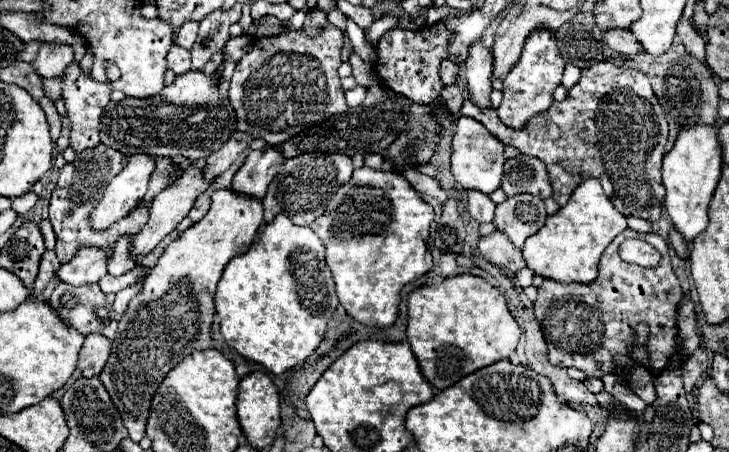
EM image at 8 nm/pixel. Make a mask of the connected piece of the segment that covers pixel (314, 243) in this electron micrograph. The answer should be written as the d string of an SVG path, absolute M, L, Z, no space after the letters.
M278 214L270 224L262 224L250 246L242 256L228 262L216 288L216 314L220 316L220 332L224 340L244 358L262 364L272 374L282 374L304 362L322 342L328 320L338 306L334 280L324 262L324 244L312 228L292 224Z

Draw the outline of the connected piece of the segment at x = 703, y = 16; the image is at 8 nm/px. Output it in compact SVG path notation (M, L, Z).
M696 4L694 6L694 14L692 14L692 20L694 20L694 26L700 30L700 32L706 32L706 26L708 26L708 14L704 12L704 4Z

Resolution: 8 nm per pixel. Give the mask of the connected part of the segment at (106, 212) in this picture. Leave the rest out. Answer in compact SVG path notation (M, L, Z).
M130 156L124 170L108 184L100 204L94 208L90 218L92 228L104 230L124 218L144 198L154 168L156 162L152 156Z

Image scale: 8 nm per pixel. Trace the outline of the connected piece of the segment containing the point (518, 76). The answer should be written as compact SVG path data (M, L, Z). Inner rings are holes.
M550 30L532 32L526 38L520 60L514 64L510 74L502 80L502 84L504 84L504 100L502 100L500 108L498 108L500 120L506 126L518 130L518 128L526 128L526 124L528 124L528 120L532 116L536 116L540 112L546 112L546 108L550 108L550 104L554 102L554 98L552 98L554 88L560 86L560 82L562 82L564 64L566 62L560 56L554 32L550 32Z

